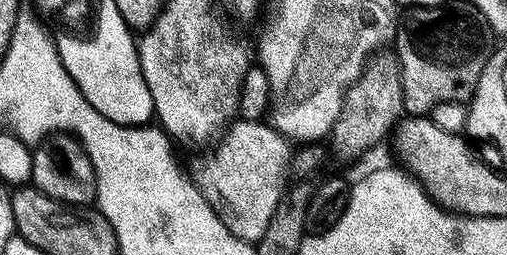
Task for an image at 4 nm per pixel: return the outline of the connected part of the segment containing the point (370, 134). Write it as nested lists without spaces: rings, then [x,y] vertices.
[[[381,49],[365,63],[358,81],[348,87],[344,104],[330,132],[332,151],[340,159],[356,159],[376,147],[393,134],[394,128],[405,118],[402,93],[402,69],[395,50]]]

